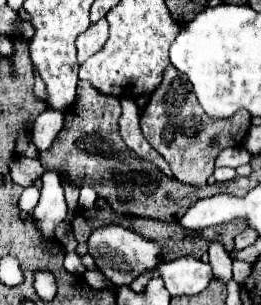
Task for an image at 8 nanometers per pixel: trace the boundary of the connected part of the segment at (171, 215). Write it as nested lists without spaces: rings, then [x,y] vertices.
[[[80,80],[78,82],[78,102],[66,112],[66,124],[64,124],[62,132],[58,134],[58,138],[46,152],[40,152],[42,166],[46,170],[54,170],[54,172],[64,170],[76,186],[94,188],[96,194],[106,198],[108,204],[118,214],[144,216],[144,218],[154,218],[154,220],[162,220],[162,222],[176,222],[178,214],[182,216],[198,198],[204,198],[208,188],[194,188],[194,186],[178,182],[176,178],[166,178],[154,164],[134,156],[134,152],[130,152],[130,148],[126,148],[124,140],[118,134],[120,112],[122,112],[120,98],[106,96],[106,94],[94,90],[94,86],[90,82]]]

